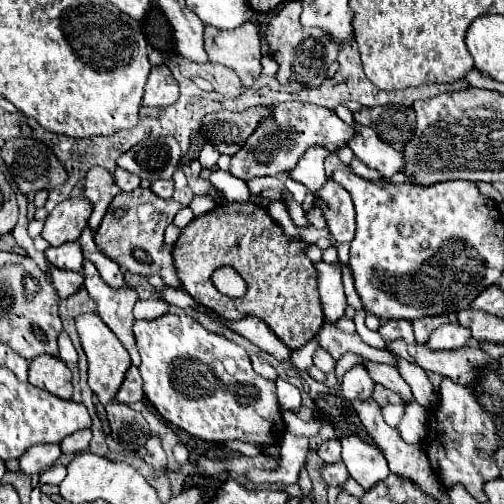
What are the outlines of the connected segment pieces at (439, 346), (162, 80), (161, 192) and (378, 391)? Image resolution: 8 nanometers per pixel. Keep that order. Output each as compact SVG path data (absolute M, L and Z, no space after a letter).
M458 321L446 323L430 333L430 339L426 341L426 347L432 351L448 351L464 347L470 341L470 331L462 327Z
M166 65L152 67L148 83L144 87L144 107L166 107L178 99L178 85Z
M158 179L158 181L150 183L150 191L156 193L158 197L162 197L162 199L170 199L172 197L172 191L174 191L174 183L172 181Z
M376 385L374 391L372 391L372 399L378 403L378 405L402 405L404 401L400 399L398 393L382 387L382 385Z

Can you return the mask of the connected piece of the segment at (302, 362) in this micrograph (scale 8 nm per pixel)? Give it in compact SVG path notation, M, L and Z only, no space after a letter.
M315 338L311 339L300 349L291 351L290 363L300 371L306 371L313 365L312 357L319 346Z

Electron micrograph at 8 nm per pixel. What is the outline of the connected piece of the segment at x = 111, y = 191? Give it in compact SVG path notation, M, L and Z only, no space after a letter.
M92 167L84 181L84 197L92 203L92 215L90 215L90 229L96 231L110 201L120 193L120 189L114 185L112 173L102 167Z

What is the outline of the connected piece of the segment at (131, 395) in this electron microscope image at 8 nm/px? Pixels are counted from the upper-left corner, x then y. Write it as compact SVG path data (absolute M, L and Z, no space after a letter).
M130 367L126 371L126 379L116 395L116 403L126 403L126 405L132 405L136 401L142 401L144 399L144 391L142 391L142 377L140 377L140 371L138 367Z

